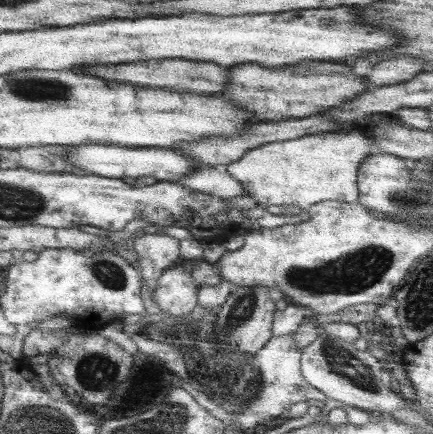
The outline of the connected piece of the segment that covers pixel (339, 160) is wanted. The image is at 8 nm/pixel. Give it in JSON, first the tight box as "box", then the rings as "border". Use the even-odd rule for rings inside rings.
{"box":[228,130,378,210],"border":[[[363,130],[310,134],[287,142],[272,142],[252,148],[237,162],[228,165],[228,172],[243,184],[247,196],[268,206],[295,206],[310,210],[323,201],[354,204],[361,198],[358,190],[359,169],[364,160],[378,152],[376,140]]]}

